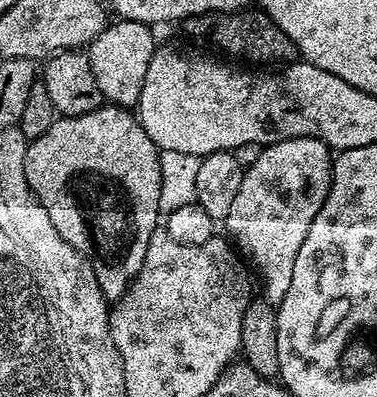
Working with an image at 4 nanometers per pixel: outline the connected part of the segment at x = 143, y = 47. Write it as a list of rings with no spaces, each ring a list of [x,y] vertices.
[[[116,20],[105,26],[104,31],[87,47],[90,68],[94,68],[94,80],[98,80],[102,96],[111,105],[132,108],[139,103],[142,84],[146,84],[146,71],[158,49],[152,30],[153,27],[146,22]]]

